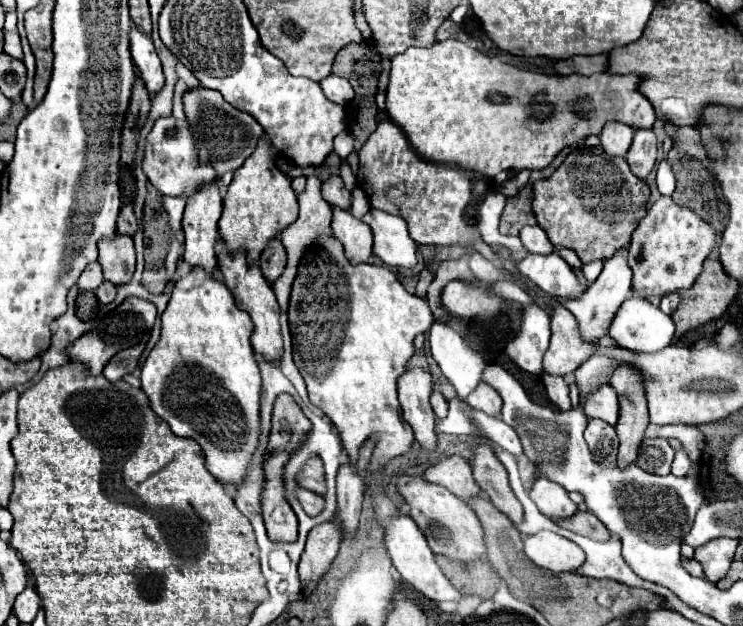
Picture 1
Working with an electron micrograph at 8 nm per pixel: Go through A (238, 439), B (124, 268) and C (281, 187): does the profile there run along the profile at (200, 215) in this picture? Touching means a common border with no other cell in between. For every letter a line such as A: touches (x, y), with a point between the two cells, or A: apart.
A: touches (205, 270)
B: apart
C: touches (220, 214)

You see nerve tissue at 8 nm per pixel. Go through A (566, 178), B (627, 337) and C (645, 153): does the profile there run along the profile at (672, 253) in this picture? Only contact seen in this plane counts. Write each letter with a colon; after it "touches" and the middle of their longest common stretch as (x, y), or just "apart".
A: touches (636, 227)
B: touches (639, 296)
C: apart

